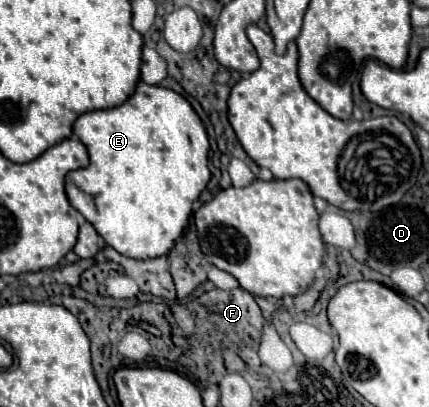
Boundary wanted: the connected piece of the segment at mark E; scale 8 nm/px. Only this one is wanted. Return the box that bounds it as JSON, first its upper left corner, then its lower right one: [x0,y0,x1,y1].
[65,80,211,260]

